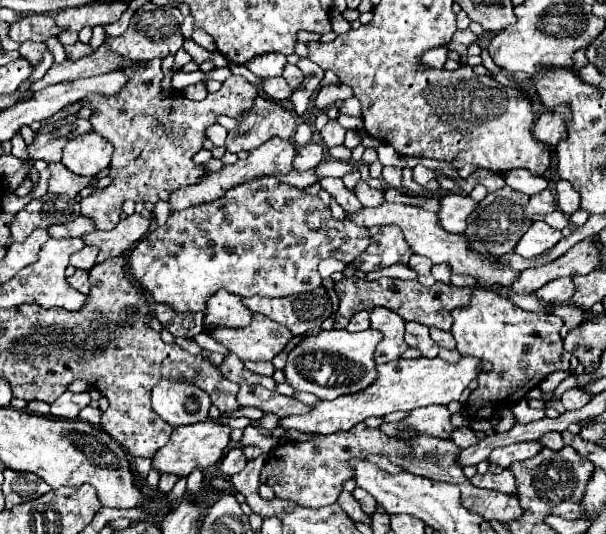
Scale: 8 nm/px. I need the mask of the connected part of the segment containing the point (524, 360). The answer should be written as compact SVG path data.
M472 289L470 303L452 311L454 325L452 335L458 343L460 355L478 357L484 363L492 363L490 373L480 373L478 389L468 399L470 419L490 419L506 407L518 403L530 389L534 389L552 371L568 371L570 355L562 347L562 321L556 315L532 313L516 307L508 297Z

